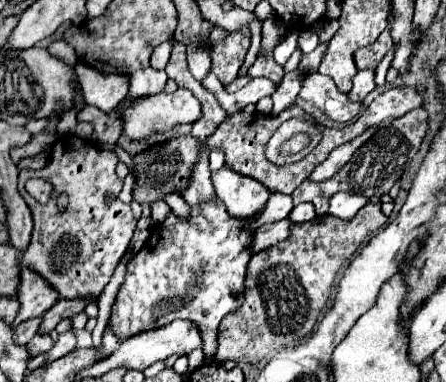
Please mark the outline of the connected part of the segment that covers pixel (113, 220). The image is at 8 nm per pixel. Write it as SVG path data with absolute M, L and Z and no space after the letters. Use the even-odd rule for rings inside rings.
M60 137L50 155L50 163L44 169L20 171L18 177L18 191L28 203L34 219L34 229L30 237L30 245L20 255L20 269L28 267L34 269L54 291L58 291L60 299L96 299L106 283L110 281L116 265L120 263L122 255L126 253L132 233L136 229L136 217L128 203L122 203L118 199L118 193L122 191L124 181L116 175L116 163L118 157L112 151L104 151L100 147L94 147L86 143L80 137ZM32 177L40 177L52 185L52 199L42 205L36 199L32 199L24 183ZM66 193L70 199L70 205L64 213L56 211L56 195ZM106 193L114 193L114 201L110 205L104 203ZM80 235L100 235L100 239L94 245L92 257L84 257L82 253L74 253L74 245L80 245Z

